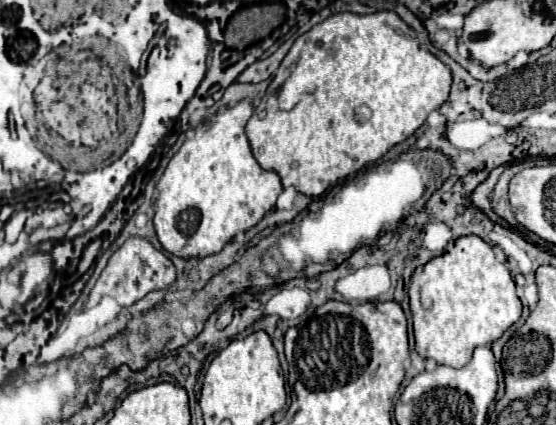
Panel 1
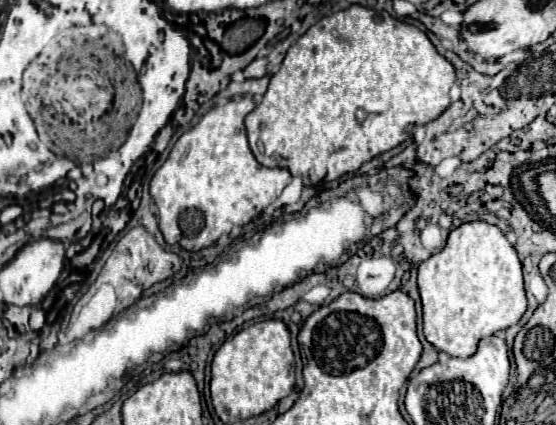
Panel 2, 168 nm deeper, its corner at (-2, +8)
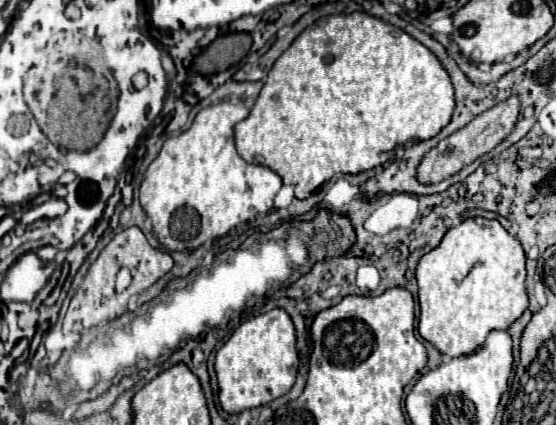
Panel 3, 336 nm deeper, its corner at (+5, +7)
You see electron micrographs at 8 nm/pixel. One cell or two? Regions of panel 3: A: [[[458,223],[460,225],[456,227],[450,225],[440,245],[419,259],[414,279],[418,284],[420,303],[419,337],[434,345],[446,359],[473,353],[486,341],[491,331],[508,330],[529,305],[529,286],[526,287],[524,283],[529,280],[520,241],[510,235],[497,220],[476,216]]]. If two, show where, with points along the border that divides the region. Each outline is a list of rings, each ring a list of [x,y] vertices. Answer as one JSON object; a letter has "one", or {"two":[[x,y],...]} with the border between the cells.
{"A":"one"}

